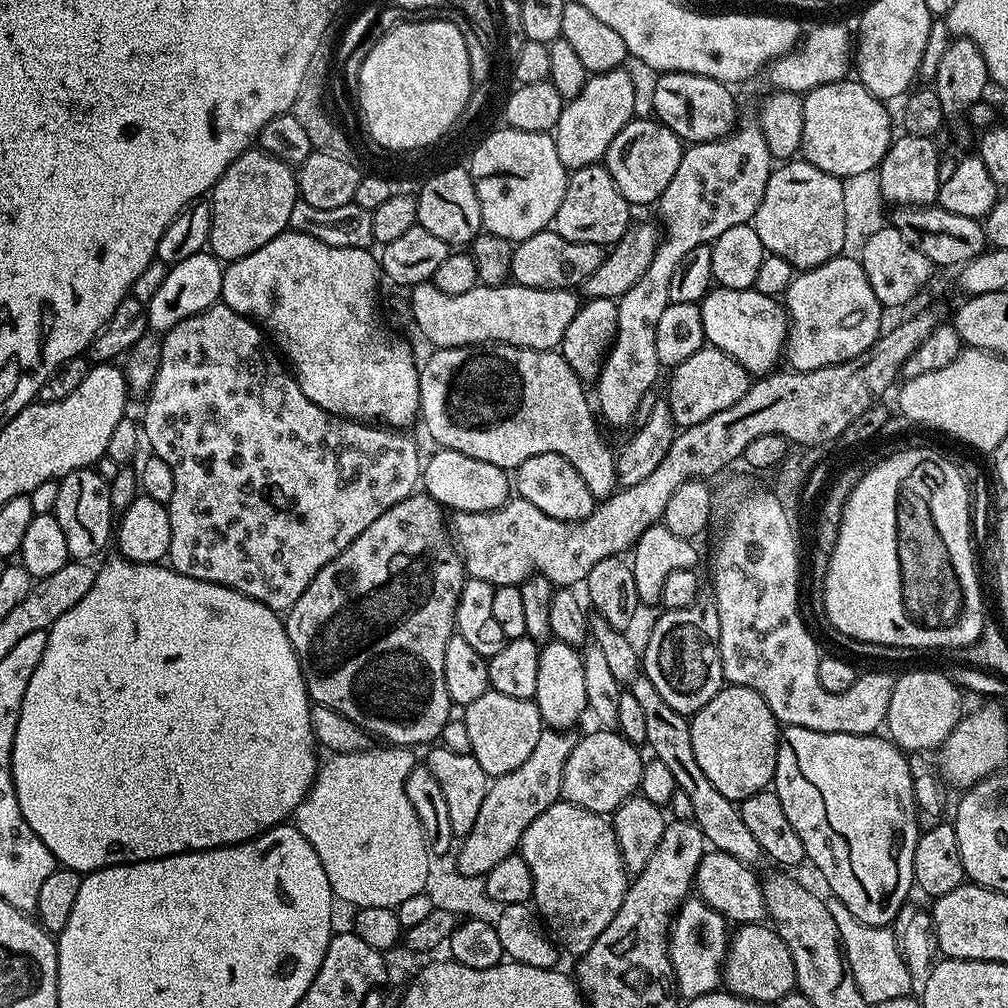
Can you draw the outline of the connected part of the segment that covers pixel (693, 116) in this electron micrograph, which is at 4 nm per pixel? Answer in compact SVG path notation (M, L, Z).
M661 72L655 77L656 85L652 88L652 108L655 117L668 129L674 130L685 143L701 144L706 141L720 140L735 128L739 114L736 100L732 97L733 89L721 80L706 78L706 74L686 74L685 72Z

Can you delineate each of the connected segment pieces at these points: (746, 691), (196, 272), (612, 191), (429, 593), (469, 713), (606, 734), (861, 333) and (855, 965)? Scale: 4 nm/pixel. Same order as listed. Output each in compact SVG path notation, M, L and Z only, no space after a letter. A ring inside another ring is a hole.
M728 684L720 689L702 710L698 710L690 720L690 746L694 746L694 758L698 758L698 766L702 766L702 774L714 782L714 790L728 800L739 802L750 798L750 794L765 791L776 779L776 755L782 725L774 718L770 706L766 706L766 698L746 686Z
M209 251L190 255L183 262L178 262L168 268L167 276L162 280L162 285L154 292L154 297L146 302L148 309L147 320L149 331L133 346L131 352L127 353L122 364L124 381L129 393L147 393L152 387L158 362L160 361L160 338L158 334L168 332L180 321L200 313L204 309L211 308L219 301L224 277L221 261Z
M603 163L571 169L566 186L566 194L562 194L562 206L558 206L558 214L554 221L554 231L566 242L590 242L611 246L622 239L633 223L633 209L626 198L614 186L614 178L610 178L610 170Z
M413 494L406 497L402 502L398 502L394 506L390 506L390 510L386 510L386 514L382 514L382 518L370 522L370 526L366 526L366 530L362 530L362 534L358 534L358 538L354 538L354 542L350 542L350 546L346 546L346 550L342 550L342 554L338 554L338 558L334 558L326 566L322 566L322 570L318 570L318 574L314 578L314 582L310 582L310 586L306 586L306 590L302 594L302 598L298 598L298 602L294 602L294 606L289 608L284 620L284 629L290 638L290 646L296 651L296 657L300 660L300 673L304 679L304 685L308 691L308 699L313 705L329 708L338 714L342 714L346 718L350 718L350 722L354 722L363 732L368 733L369 737L376 738L381 736L381 741L387 742L392 746L417 746L416 744L428 744L439 741L442 730L448 724L450 717L453 715L454 705L450 697L446 694L446 677L442 674L442 666L446 662L446 642L452 635L456 626L456 603L458 602L458 594L462 590L466 579L464 571L464 561L460 559L460 553L454 547L453 537L450 535L449 525L446 523L445 509L441 508L437 500L432 500L427 494Z
M490 690L482 694L478 702L467 705L463 712L462 719L470 734L471 754L488 777L505 776L530 758L530 750L534 750L534 742L538 742L542 731L535 699L510 698Z
M600 731L604 732L592 732L577 739L562 770L560 795L569 804L577 804L591 812L612 814L639 793L645 757L640 756L641 749L621 736L619 731Z
M841 254L822 262L822 266L805 268L797 271L792 277L790 286L785 290L782 303L788 310L788 338L786 341L786 364L789 369L798 372L822 370L826 366L834 366L842 362L850 362L850 358L858 358L882 335L880 323L886 315L885 309L878 302L874 290L870 290L870 282L866 278L866 270L860 265L855 255Z
M834 895L827 897L830 914L834 914L834 923L838 926L838 934L844 942L844 954L848 968L852 972L854 982L869 1006L878 1002L886 1002L890 998L902 998L913 991L914 981L910 970L906 970L906 962L902 958L900 948L896 945L896 933L891 927L870 926L866 922L858 922L846 905Z

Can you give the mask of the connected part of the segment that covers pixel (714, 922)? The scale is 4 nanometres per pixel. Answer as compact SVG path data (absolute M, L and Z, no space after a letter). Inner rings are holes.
M689 898L680 905L672 921L668 938L668 953L677 993L685 1001L707 992L717 991L722 984L726 953L730 947L730 924L718 910L704 900Z

